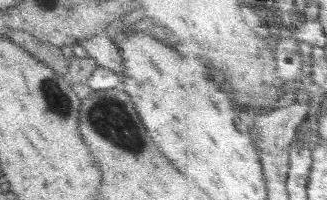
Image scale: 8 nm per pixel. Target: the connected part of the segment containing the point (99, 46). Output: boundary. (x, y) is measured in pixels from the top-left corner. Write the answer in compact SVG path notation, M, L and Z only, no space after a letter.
M95 36L86 41L81 41L81 46L86 49L90 58L94 59L98 66L111 69L114 73L123 76L123 57L113 38L108 36Z

